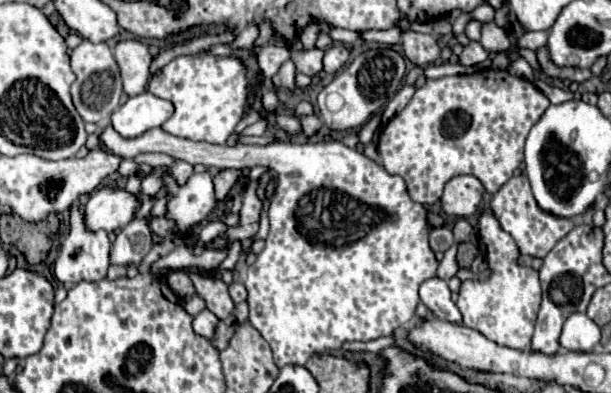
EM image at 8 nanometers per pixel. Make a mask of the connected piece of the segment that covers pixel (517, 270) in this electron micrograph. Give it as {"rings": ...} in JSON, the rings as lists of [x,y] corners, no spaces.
{"rings":[[[486,209],[478,217],[478,239],[484,247],[484,259],[490,269],[490,277],[486,281],[466,279],[462,281],[458,293],[458,309],[462,313],[462,321],[466,327],[480,331],[486,339],[492,339],[498,345],[514,347],[514,349],[530,349],[536,315],[540,309],[540,279],[538,271],[524,267],[518,263],[520,249],[510,233],[506,233],[494,213]]]}

